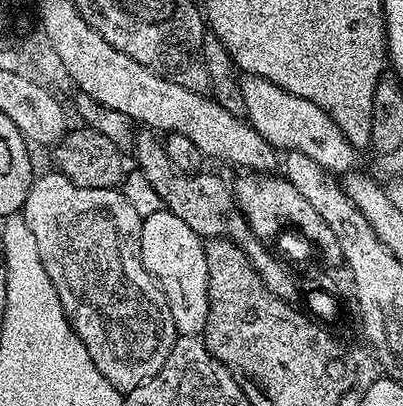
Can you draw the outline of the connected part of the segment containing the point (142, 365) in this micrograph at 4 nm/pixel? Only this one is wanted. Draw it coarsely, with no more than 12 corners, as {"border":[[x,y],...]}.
{"border":[[39,173],[20,211],[64,312],[98,310],[134,374],[176,337],[121,189]]}

